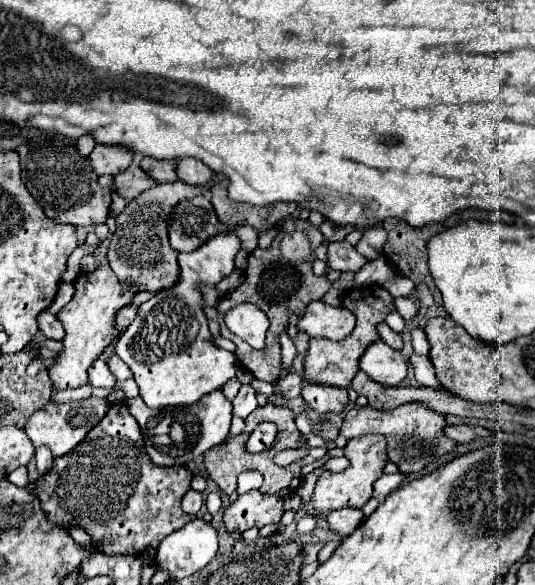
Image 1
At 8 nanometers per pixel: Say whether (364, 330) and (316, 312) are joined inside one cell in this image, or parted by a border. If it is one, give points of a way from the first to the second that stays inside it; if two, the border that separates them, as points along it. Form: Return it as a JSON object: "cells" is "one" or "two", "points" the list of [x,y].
{"cells":"two","points":[[311,338],[327,338],[333,341],[342,341],[353,332],[356,325],[356,315],[342,306]]}

